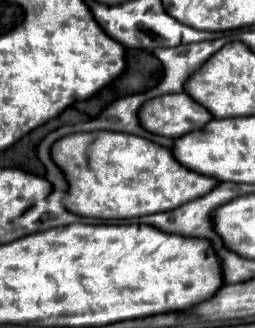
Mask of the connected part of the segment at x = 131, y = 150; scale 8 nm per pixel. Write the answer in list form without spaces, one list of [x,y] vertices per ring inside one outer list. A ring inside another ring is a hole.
[[[122,132],[70,134],[52,144],[50,156],[68,182],[66,210],[86,218],[138,218],[174,210],[200,194],[208,194],[218,184],[214,178],[180,166],[168,148]]]

